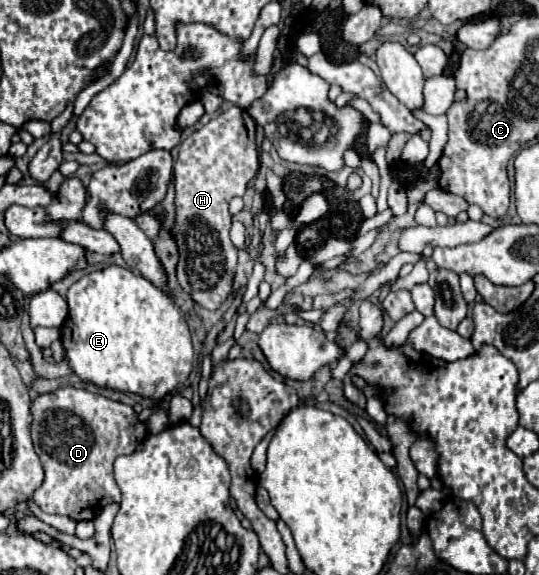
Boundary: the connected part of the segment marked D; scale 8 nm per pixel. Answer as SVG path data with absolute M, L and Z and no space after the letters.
M61 387L55 393L39 395L31 405L31 415L33 447L45 469L45 481L33 495L41 511L91 521L105 505L121 501L113 479L113 461L119 455L131 455L139 445L133 407L85 389Z

